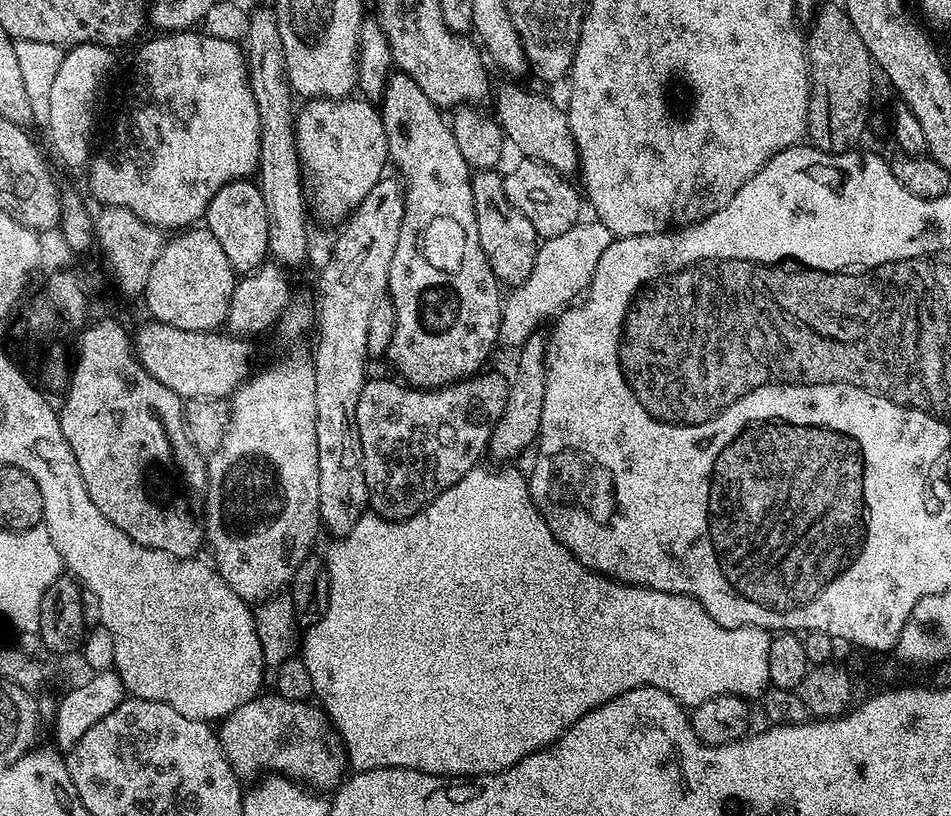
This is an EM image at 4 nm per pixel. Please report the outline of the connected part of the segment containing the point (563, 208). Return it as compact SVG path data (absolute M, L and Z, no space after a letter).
M525 158L519 162L521 164L516 164L509 172L503 173L506 198L510 198L513 206L522 210L526 218L530 218L530 226L534 226L537 236L547 238L566 234L566 230L573 228L581 219L581 189L577 185L576 189L567 175L561 175L545 163Z

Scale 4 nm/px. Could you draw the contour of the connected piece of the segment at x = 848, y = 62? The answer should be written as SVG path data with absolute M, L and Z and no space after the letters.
M821 3L810 23L812 29L806 32L806 51L812 89L806 136L811 147L824 152L851 152L864 136L868 103L872 100L872 79L878 72L870 50L866 50L866 42L862 42L847 10L839 3Z

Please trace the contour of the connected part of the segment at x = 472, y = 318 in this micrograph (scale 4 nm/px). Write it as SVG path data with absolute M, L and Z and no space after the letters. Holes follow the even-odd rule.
M399 70L388 77L378 107L386 126L388 158L391 167L400 171L398 176L404 185L402 226L398 230L398 244L394 246L394 258L390 262L387 290L398 314L398 326L388 347L387 359L392 360L393 366L404 375L402 380L405 385L435 390L471 377L487 365L484 363L500 339L502 285L494 270L490 270L482 242L478 242L472 193L473 169L468 167L466 158L462 158L458 151L458 142L454 142L452 125L445 113L430 102L426 94L422 94L414 78ZM427 364L432 364L433 370L440 376L424 376Z

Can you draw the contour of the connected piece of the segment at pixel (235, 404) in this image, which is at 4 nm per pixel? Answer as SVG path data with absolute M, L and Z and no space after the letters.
M296 352L293 356L284 356L273 364L268 364L264 372L249 375L244 383L236 387L230 396L230 411L228 425L224 428L224 435L220 438L220 445L214 449L206 460L206 483L204 485L204 507L202 519L207 547L212 547L211 559L214 567L225 582L238 594L238 598L249 602L263 602L271 600L273 596L283 593L291 585L298 566L313 551L312 543L316 535L321 535L320 499L318 498L318 438L316 437L316 399L314 398L314 370L313 361L308 360L302 353Z

